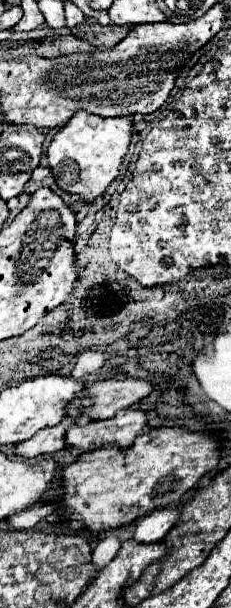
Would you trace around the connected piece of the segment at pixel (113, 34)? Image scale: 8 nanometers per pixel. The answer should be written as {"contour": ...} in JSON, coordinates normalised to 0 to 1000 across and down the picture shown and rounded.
{"contour":[[[407,38],[390,51],[372,51],[372,41],[355,41],[355,48],[329,48],[320,58],[390,67],[398,74],[416,74],[424,81],[468,81],[468,77],[494,77],[528,61],[545,61],[563,54],[563,41],[424,41]]]}

